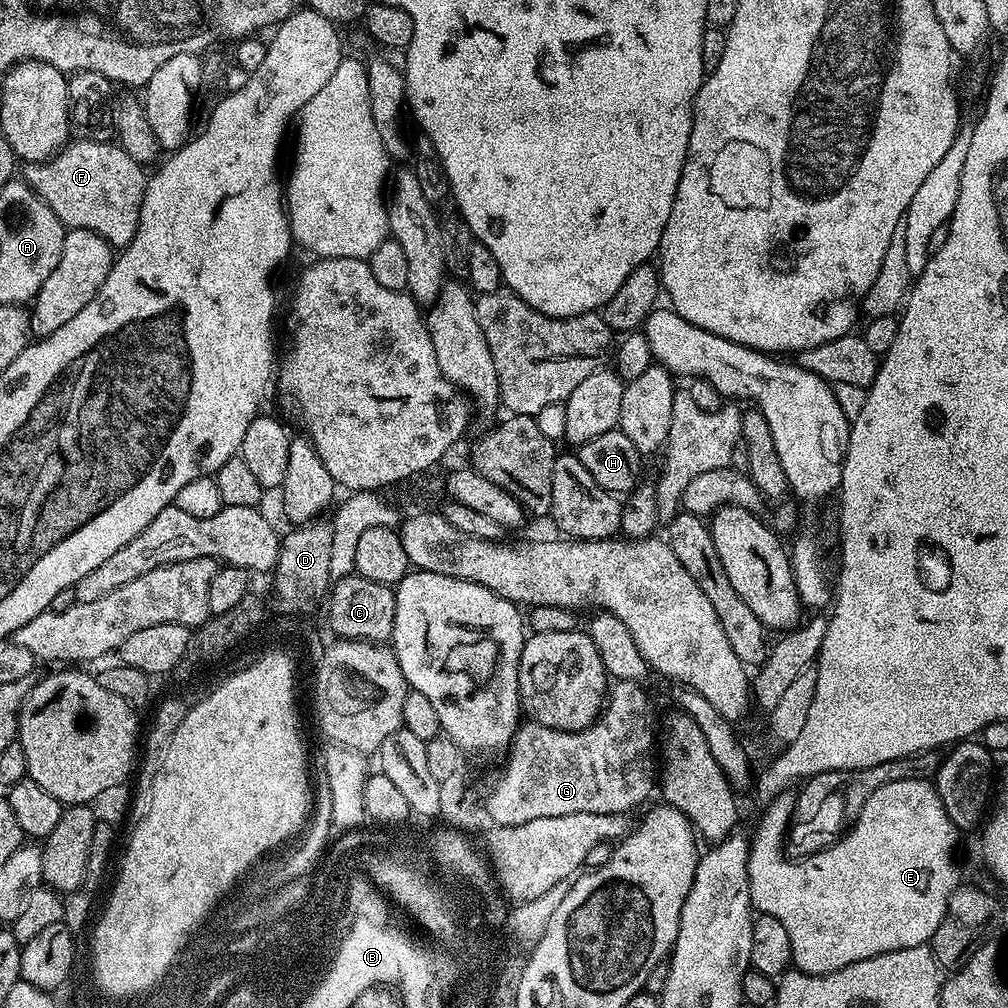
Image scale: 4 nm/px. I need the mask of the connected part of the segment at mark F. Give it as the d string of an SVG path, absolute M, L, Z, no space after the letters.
M96 138L80 139L84 140L73 139L48 160L25 163L23 183L54 210L65 229L97 232L113 249L125 248L138 226L146 183L145 169L115 142L103 144L100 140L92 140Z

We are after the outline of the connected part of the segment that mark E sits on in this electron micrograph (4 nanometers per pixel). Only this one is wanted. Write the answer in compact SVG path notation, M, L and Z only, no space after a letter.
M924 778L886 782L882 786L878 786L878 790L874 790L874 794L870 794L870 798L866 798L866 806L862 806L862 810L856 815L856 819L851 821L850 827L836 843L829 844L828 847L820 852L812 853L811 856L787 860L784 857L784 848L786 852L786 837L797 802L797 797L792 795L791 791L781 792L780 795L775 796L770 801L765 807L768 809L765 810L764 817L756 824L756 833L751 833L748 846L748 885L750 886L753 909L765 916L776 916L778 922L782 922L782 926L786 926L786 934L790 934L792 964L799 971L808 972L812 976L825 976L831 972L842 970L854 962L874 958L878 954L886 954L894 950L906 950L907 948L925 947L931 941L935 931L938 930L938 926L947 912L951 895L954 894L957 885L962 880L960 868L956 865L956 835L958 835L958 829L955 822L950 818L950 814L946 814L946 806L942 806L942 798L936 793L935 787Z

